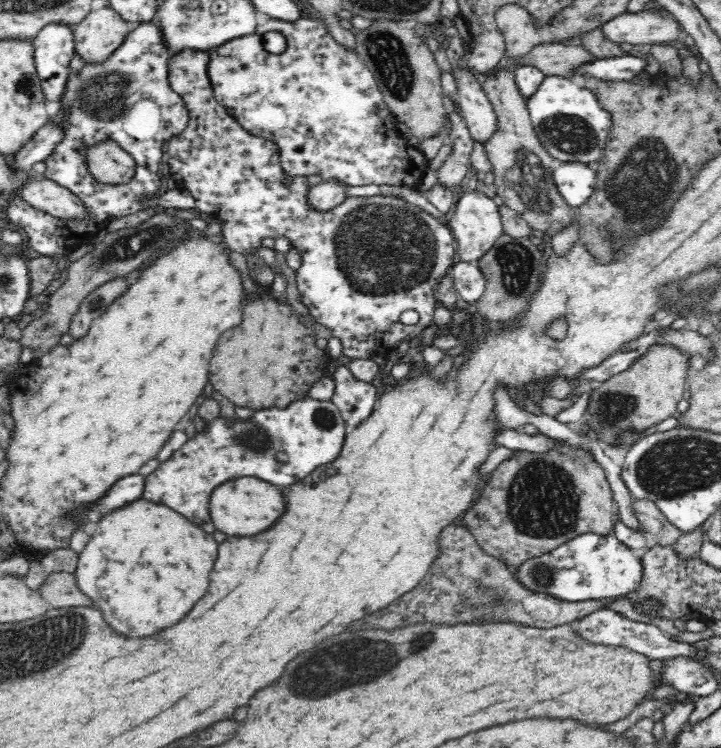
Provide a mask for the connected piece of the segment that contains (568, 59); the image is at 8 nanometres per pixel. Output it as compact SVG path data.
M579 43L537 44L528 54L517 60L517 66L539 68L545 76L572 77L580 65L589 63L595 56Z

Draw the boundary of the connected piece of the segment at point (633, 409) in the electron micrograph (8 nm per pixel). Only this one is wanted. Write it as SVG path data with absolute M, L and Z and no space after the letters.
M655 345L649 348L628 370L620 372L603 383L596 385L588 401L588 411L584 414L591 436L602 442L616 445L620 434L626 430L646 432L652 426L672 417L677 412L677 404L682 400L686 388L687 372L690 371L688 356L669 345Z

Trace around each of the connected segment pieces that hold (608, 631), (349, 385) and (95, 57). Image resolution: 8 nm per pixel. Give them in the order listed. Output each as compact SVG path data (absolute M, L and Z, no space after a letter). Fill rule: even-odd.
M604 608L596 610L596 612L592 612L589 616L582 617L572 623L572 627L574 627L574 631L576 631L582 639L590 643L625 646L654 660L668 660L668 658L678 656L686 656L691 659L696 658L699 660L698 649L696 649L692 643L674 641L655 625L629 620L620 612L611 609Z
M330 360L326 375L335 383L331 401L340 410L347 428L358 426L376 404L376 386L356 379L348 365L338 365Z
M111 7L100 8L72 26L75 52L85 63L103 63L131 31L132 25Z

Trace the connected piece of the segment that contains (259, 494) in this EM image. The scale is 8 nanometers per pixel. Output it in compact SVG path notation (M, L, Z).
M255 477L230 480L215 488L209 498L209 515L214 526L228 536L252 536L270 528L284 512L282 490Z

